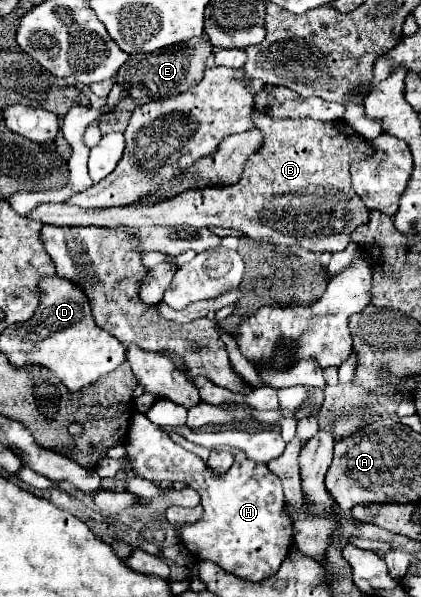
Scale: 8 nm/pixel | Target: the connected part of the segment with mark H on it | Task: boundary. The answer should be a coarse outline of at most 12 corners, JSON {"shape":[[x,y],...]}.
{"shape":[[139,411],[125,459],[143,479],[199,491],[177,525],[199,561],[249,581],[279,571],[287,523],[279,477],[247,459],[215,475]]}

